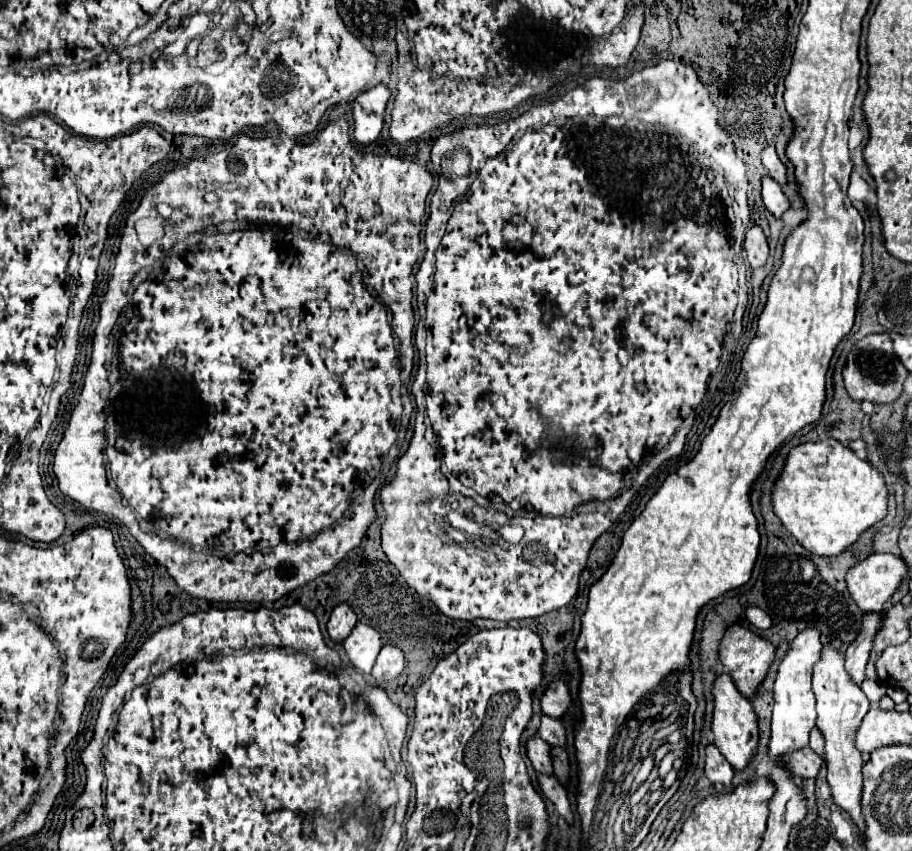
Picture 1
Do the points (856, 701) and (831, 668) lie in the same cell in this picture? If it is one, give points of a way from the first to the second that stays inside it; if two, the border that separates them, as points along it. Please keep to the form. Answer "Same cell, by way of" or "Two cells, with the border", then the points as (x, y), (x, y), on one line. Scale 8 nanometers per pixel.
Same cell, by way of (841, 685)

